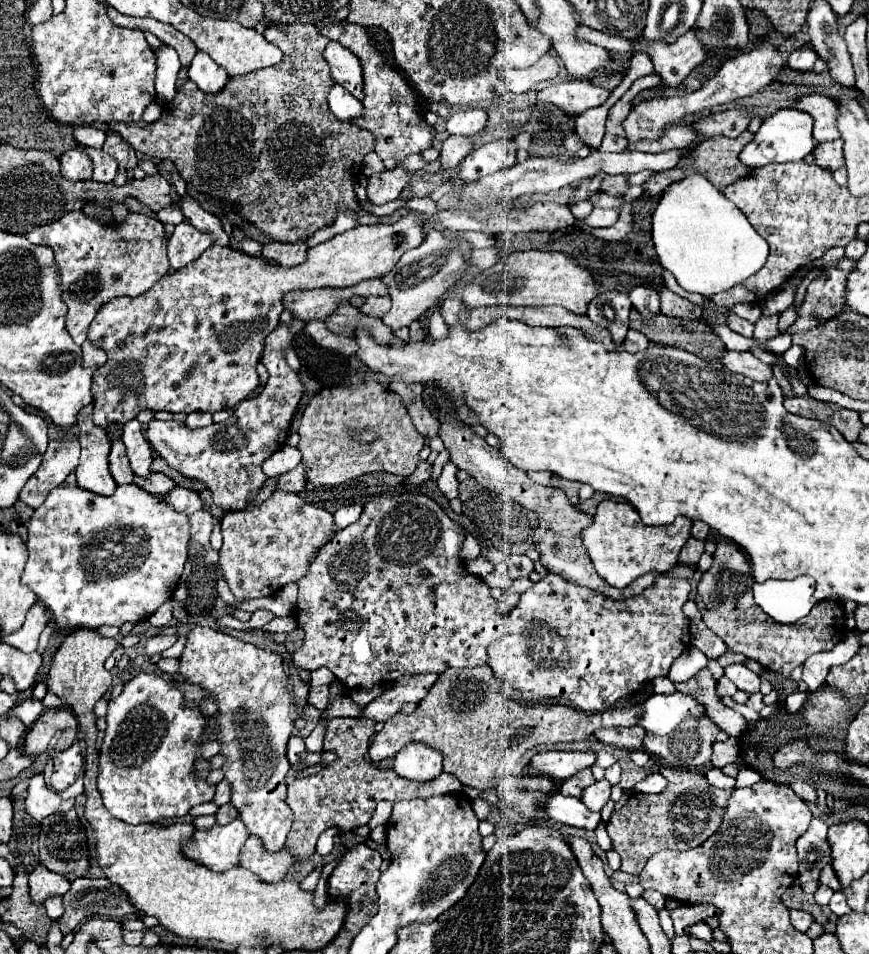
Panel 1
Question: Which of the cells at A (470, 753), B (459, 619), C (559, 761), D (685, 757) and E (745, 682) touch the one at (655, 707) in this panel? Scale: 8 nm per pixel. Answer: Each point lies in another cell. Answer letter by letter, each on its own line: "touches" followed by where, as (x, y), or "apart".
A: touches (643, 709)
B: apart
C: apart
D: touches (675, 727)
E: apart

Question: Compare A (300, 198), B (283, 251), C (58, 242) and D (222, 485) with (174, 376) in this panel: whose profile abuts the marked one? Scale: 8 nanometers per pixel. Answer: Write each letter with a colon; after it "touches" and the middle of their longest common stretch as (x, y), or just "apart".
A: touches (395, 221)
B: touches (284, 266)
C: touches (119, 297)
D: touches (265, 339)

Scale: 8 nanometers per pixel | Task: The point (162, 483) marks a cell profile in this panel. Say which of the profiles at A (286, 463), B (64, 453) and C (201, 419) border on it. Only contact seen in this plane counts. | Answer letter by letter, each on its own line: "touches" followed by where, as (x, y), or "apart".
A: apart
B: apart
C: apart

